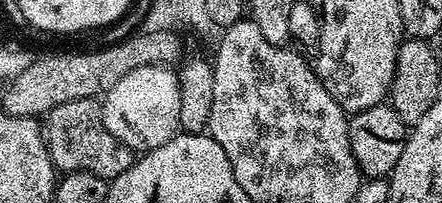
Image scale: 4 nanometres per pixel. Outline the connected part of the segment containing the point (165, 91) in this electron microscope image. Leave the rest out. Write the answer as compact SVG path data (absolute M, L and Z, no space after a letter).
M157 65L134 69L103 96L104 124L119 143L137 152L152 151L178 131L180 76L171 66Z

